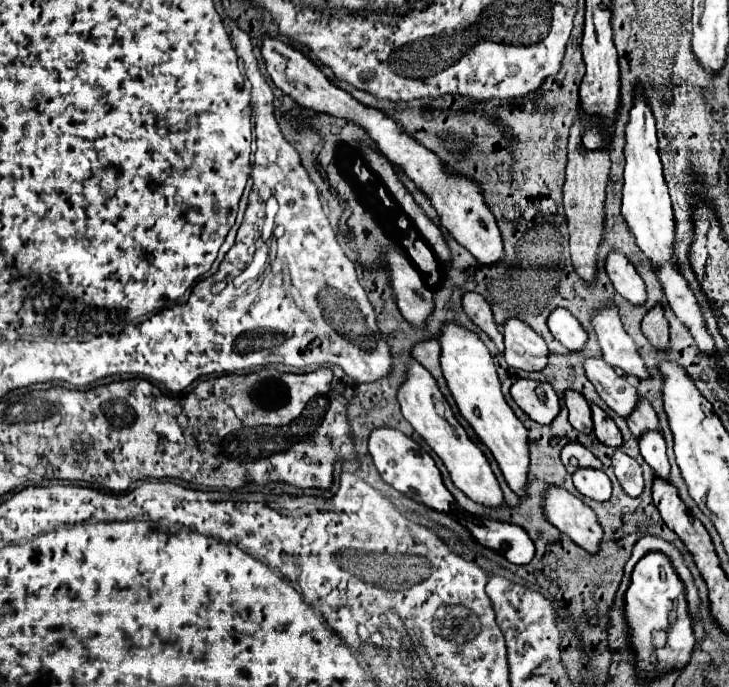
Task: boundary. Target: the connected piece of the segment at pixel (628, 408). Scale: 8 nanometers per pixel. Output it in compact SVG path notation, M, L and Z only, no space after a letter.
M585 357L585 375L595 385L599 397L623 419L635 409L639 393L623 377L619 377L601 357Z

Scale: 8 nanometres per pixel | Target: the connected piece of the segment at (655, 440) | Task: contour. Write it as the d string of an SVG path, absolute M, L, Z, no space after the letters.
M645 431L645 435L641 435L639 439L639 449L649 467L653 467L659 477L669 479L669 461L665 455L663 435L659 431Z

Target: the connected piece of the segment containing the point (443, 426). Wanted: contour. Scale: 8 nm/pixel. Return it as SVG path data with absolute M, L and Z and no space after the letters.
M409 357L407 375L397 391L397 399L403 411L403 417L413 425L413 429L427 441L427 445L443 459L453 483L457 489L461 489L467 497L481 505L501 505L503 493L499 489L499 483L491 471L491 465L483 451L467 437L463 425L455 419L449 403L445 401L443 393L437 387L437 381L417 363L413 357Z

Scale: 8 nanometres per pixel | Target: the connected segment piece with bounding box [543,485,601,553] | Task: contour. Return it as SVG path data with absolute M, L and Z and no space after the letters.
M547 485L543 493L543 515L553 527L569 535L585 551L597 551L601 535L597 517L591 507L587 507L567 489Z

